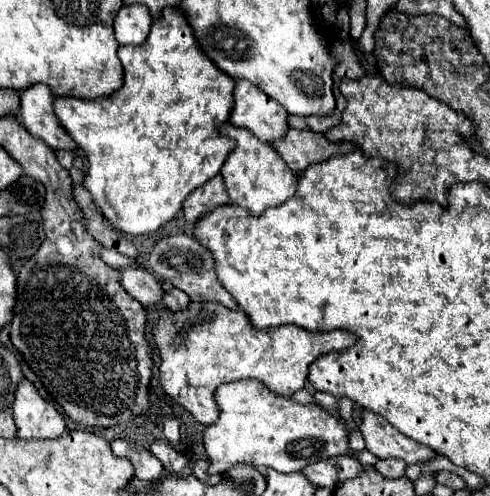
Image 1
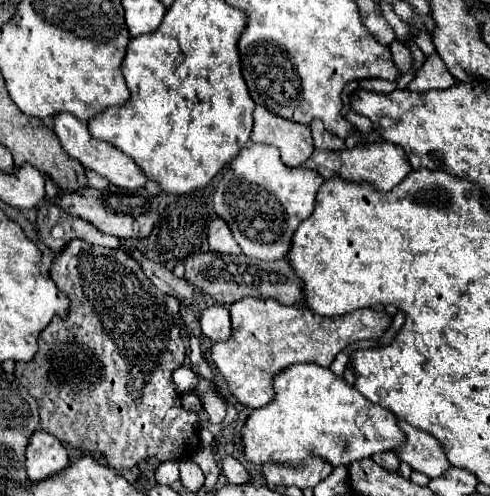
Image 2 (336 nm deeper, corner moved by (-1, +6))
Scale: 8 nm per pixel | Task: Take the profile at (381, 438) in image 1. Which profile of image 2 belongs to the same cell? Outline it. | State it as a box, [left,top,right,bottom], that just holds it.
[397,421,451,477]

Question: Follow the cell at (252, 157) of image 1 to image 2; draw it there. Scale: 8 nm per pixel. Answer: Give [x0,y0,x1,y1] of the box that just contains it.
[215,143,323,261]

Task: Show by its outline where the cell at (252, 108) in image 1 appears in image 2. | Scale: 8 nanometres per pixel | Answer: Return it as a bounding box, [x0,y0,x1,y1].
[251,105,313,167]

